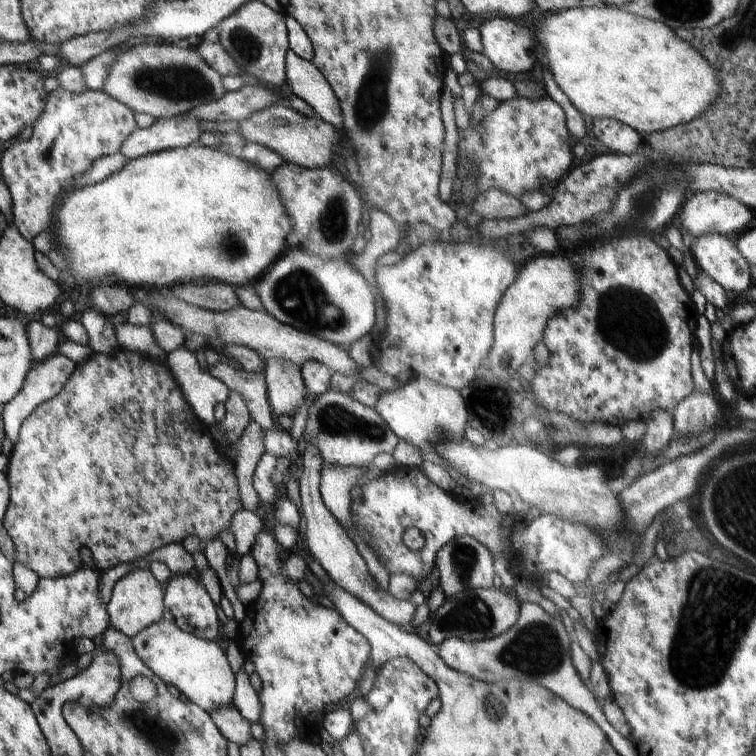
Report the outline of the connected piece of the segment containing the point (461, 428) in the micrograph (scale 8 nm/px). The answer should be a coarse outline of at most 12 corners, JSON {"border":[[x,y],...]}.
{"border":[[416,377],[375,409],[420,450],[461,441],[462,395]]}

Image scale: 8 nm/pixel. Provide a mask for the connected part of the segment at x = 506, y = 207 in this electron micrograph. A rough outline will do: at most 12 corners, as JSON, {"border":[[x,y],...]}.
{"border":[[500,189],[480,191],[471,212],[484,219],[515,219],[530,212]]}

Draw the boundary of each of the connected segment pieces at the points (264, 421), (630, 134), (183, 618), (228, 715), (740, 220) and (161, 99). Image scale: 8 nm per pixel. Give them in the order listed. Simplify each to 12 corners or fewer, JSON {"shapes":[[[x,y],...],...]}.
{"shapes":[[[222,360],[215,379],[244,397],[252,421],[274,429],[264,371],[230,372]],[[611,118],[592,122],[606,150],[630,156],[644,137]],[[190,575],[164,585],[163,618],[216,640],[222,623],[204,585]],[[234,705],[208,713],[234,744],[253,738],[251,722]],[[689,195],[677,225],[694,240],[747,229],[754,213],[730,195]],[[172,42],[116,49],[103,91],[155,120],[221,99],[221,74]]]}

